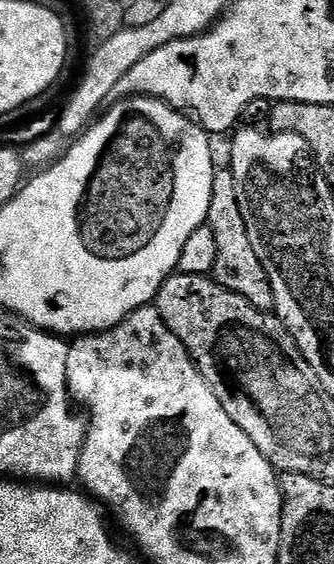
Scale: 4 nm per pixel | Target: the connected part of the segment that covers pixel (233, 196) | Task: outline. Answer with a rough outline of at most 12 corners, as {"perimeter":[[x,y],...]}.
{"perimeter":[[232,168],[213,174],[211,274],[266,311],[271,283],[239,211]]}

